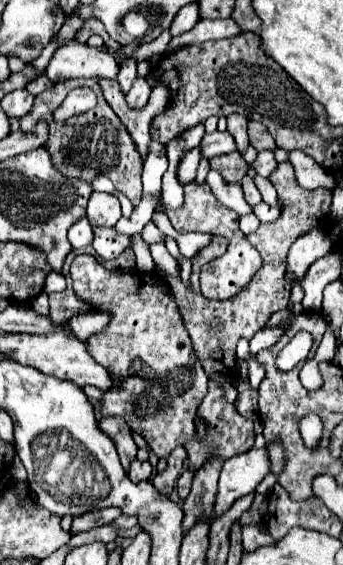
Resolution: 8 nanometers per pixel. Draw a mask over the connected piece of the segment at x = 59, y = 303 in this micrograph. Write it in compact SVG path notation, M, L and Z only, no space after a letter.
M72 250L65 261L65 268L63 268L63 274L67 280L67 289L65 292L52 293L49 296L49 306L51 306L51 318L55 324L61 324L73 316L79 316L79 314L85 314L91 310L91 306L85 306L83 298L79 298L75 292L73 292L73 286L71 277L69 275L69 266L75 257L74 250Z

